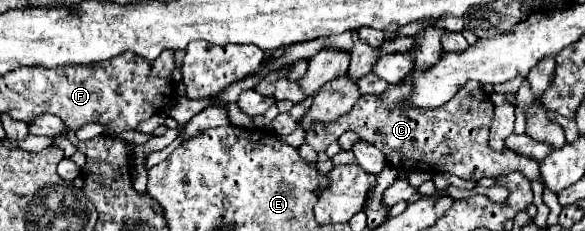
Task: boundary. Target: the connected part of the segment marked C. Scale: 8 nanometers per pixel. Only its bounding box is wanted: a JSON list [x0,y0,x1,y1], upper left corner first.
[305,27,541,181]

